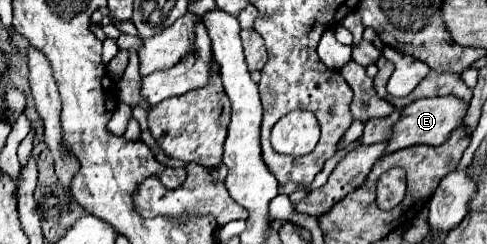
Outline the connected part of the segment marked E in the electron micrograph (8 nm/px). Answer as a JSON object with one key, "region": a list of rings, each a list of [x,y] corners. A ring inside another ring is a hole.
{"region":[[[447,95],[447,97],[431,97],[431,99],[417,99],[411,105],[407,105],[401,113],[399,123],[395,125],[395,131],[389,139],[389,147],[387,153],[403,149],[403,147],[411,147],[411,145],[443,145],[449,135],[463,125],[463,119],[467,115],[469,103],[455,97],[455,95]]]}

